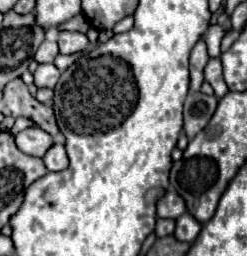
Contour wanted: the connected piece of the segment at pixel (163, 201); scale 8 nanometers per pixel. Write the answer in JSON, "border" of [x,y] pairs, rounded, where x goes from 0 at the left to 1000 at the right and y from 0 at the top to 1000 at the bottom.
{"border":[[[676,750],[636,781],[636,844],[644,852],[692,852],[717,859],[749,828],[741,773],[717,750]]]}

